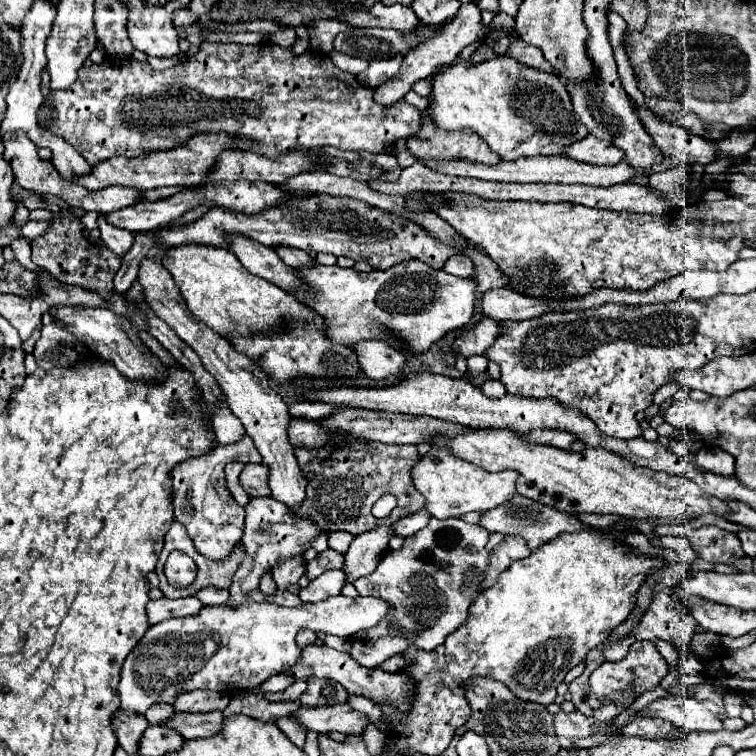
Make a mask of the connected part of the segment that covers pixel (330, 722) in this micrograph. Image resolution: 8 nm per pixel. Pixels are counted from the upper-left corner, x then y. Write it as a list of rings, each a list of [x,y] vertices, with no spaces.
[[[347,703],[333,705],[333,707],[319,707],[319,709],[305,709],[299,707],[299,711],[293,715],[299,723],[303,723],[307,729],[313,729],[317,733],[331,733],[339,731],[345,735],[363,735],[369,717],[365,713],[353,711]]]

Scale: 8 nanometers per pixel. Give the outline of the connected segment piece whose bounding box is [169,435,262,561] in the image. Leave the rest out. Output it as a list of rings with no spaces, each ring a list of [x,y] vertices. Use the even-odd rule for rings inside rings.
[[[245,435],[235,445],[217,445],[211,453],[195,459],[185,459],[185,463],[177,463],[169,473],[173,479],[173,517],[181,525],[185,525],[189,537],[195,543],[195,549],[203,557],[213,561],[227,559],[241,543],[245,529],[245,509],[231,497],[223,473],[225,465],[235,460],[244,464],[262,462],[262,457],[249,435]]]

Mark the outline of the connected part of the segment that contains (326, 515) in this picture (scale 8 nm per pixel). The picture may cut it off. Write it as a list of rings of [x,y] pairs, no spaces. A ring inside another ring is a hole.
[[[355,441],[353,445],[335,447],[315,447],[295,449],[295,457],[303,471],[311,471],[313,479],[307,479],[307,497],[297,507],[291,509],[295,517],[311,519],[321,527],[323,533],[347,531],[351,535],[367,533],[379,525],[391,525],[401,517],[413,515],[425,507],[423,495],[411,483],[411,467],[417,463],[419,453],[415,445],[385,445],[379,441]],[[385,495],[397,495],[399,505],[385,519],[371,515],[373,503]]]

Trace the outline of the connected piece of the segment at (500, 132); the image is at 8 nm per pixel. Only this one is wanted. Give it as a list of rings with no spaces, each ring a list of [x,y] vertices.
[[[505,55],[479,65],[461,61],[435,75],[431,87],[429,111],[435,125],[449,131],[471,127],[505,161],[533,155],[563,155],[565,147],[589,135],[575,115],[569,93],[559,77],[521,67]]]

